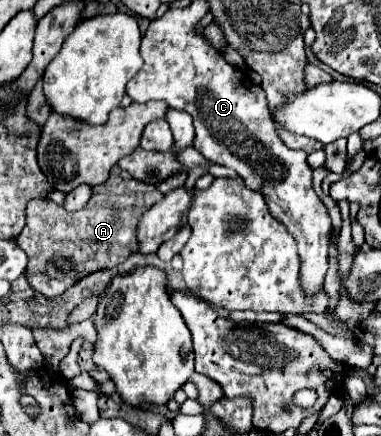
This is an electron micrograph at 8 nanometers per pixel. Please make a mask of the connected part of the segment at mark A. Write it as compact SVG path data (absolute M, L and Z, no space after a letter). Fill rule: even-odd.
M114 166L110 178L102 184L102 194L96 192L90 206L80 212L66 212L52 200L32 202L32 206L28 206L28 222L16 238L16 244L28 254L26 278L30 286L46 298L56 298L84 276L116 268L130 254L140 252L136 238L138 222L144 212L162 198L162 192L154 184L140 182Z

